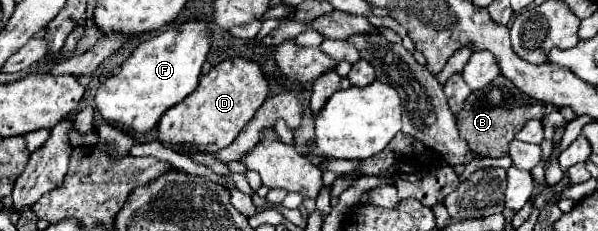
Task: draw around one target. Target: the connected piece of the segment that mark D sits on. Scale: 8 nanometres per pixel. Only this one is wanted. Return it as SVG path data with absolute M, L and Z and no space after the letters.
M233 57L215 65L209 73L201 75L197 91L193 91L183 103L165 111L157 125L157 139L169 147L183 147L185 153L217 153L237 139L243 125L257 113L269 95L267 79L257 63Z

